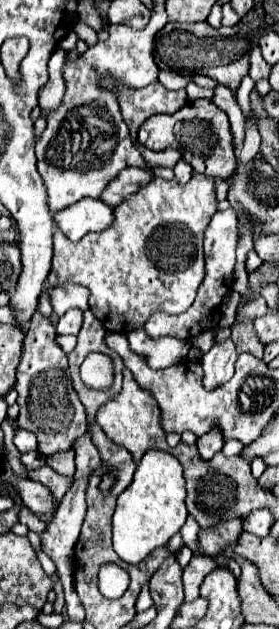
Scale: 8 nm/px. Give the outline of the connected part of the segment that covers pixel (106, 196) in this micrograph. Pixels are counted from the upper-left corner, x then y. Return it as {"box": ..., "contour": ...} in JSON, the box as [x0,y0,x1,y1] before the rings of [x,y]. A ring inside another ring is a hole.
{"box":[99,168,153,208],"contour":[[[125,168],[117,176],[117,180],[109,182],[109,188],[101,192],[99,200],[105,200],[105,204],[113,204],[113,208],[127,196],[135,194],[141,186],[145,186],[153,178],[151,170],[141,170],[141,168]]]}

